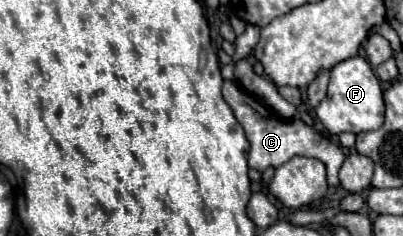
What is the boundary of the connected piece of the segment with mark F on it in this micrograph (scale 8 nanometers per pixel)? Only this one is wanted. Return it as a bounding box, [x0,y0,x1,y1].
[315,57,385,135]

